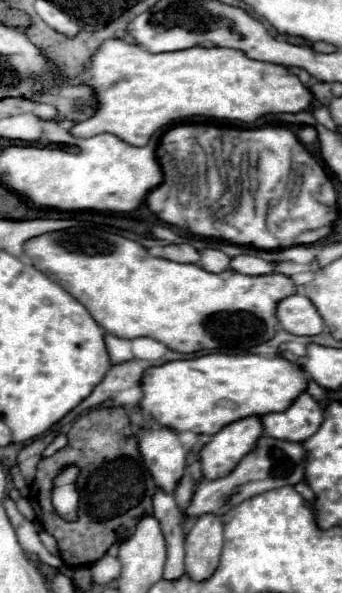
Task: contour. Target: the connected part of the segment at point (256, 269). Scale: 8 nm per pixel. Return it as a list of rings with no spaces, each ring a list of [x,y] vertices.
[[[238,255],[238,257],[232,257],[232,263],[230,263],[230,269],[238,271],[238,273],[244,273],[244,275],[268,275],[272,273],[272,263],[264,261],[264,259],[258,259],[254,255]]]

